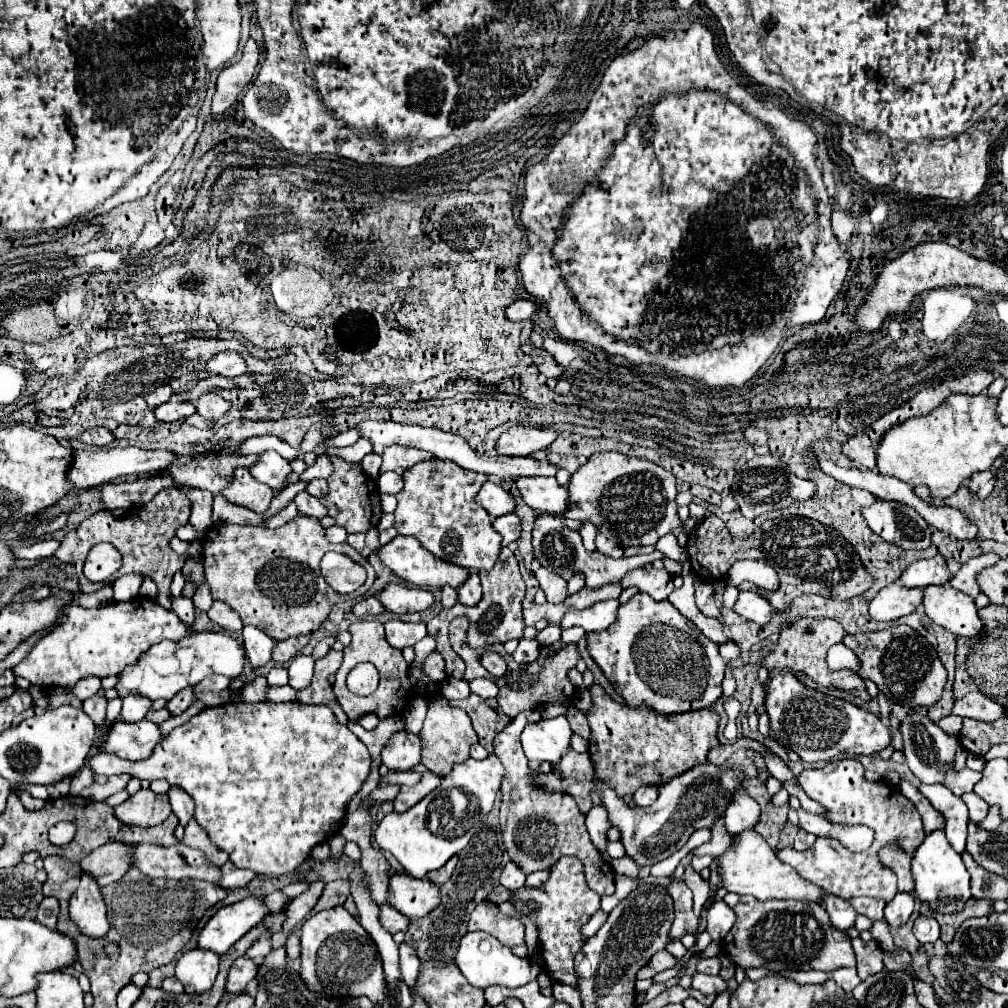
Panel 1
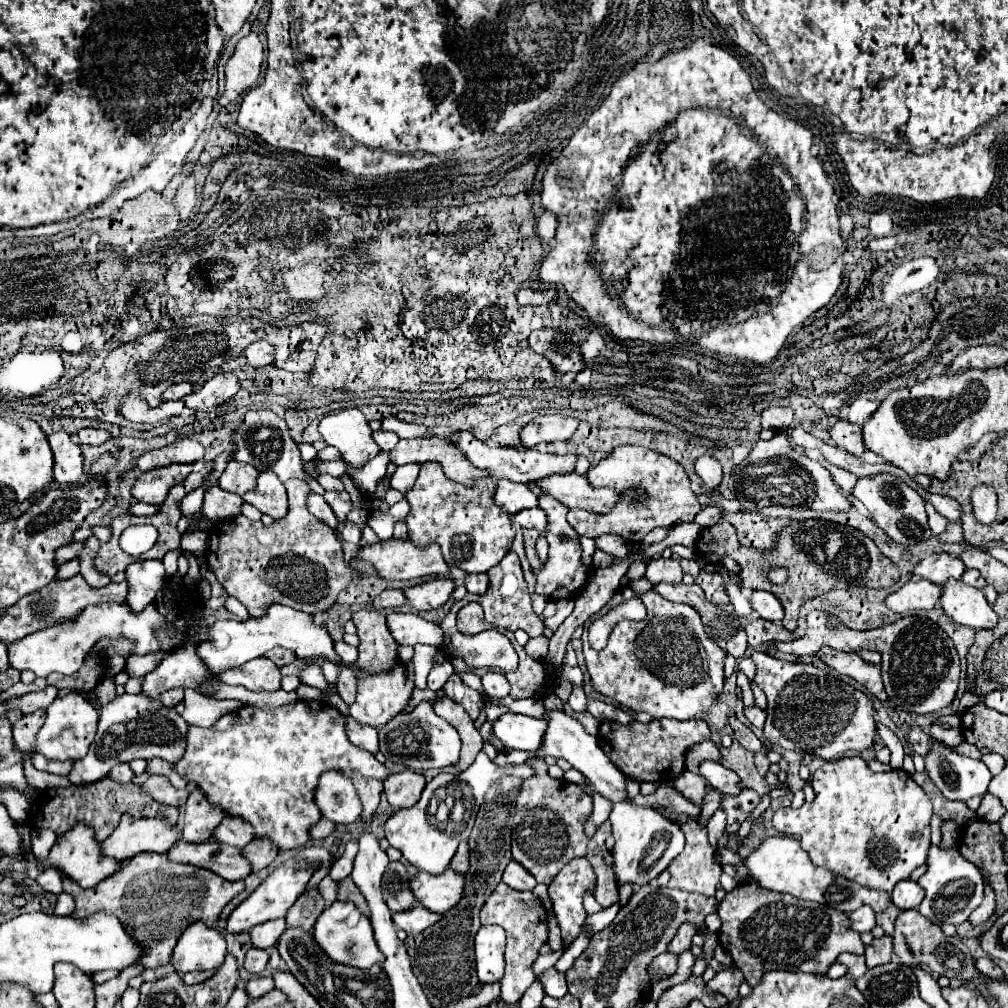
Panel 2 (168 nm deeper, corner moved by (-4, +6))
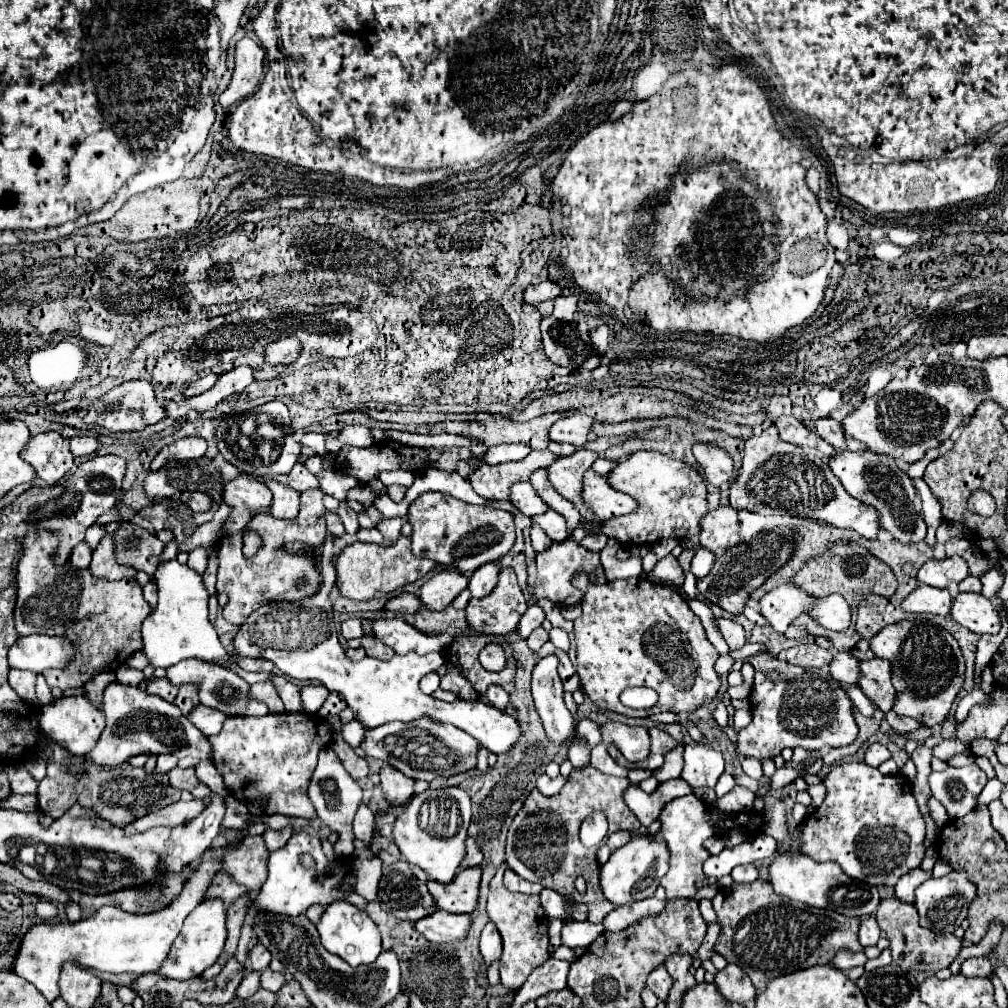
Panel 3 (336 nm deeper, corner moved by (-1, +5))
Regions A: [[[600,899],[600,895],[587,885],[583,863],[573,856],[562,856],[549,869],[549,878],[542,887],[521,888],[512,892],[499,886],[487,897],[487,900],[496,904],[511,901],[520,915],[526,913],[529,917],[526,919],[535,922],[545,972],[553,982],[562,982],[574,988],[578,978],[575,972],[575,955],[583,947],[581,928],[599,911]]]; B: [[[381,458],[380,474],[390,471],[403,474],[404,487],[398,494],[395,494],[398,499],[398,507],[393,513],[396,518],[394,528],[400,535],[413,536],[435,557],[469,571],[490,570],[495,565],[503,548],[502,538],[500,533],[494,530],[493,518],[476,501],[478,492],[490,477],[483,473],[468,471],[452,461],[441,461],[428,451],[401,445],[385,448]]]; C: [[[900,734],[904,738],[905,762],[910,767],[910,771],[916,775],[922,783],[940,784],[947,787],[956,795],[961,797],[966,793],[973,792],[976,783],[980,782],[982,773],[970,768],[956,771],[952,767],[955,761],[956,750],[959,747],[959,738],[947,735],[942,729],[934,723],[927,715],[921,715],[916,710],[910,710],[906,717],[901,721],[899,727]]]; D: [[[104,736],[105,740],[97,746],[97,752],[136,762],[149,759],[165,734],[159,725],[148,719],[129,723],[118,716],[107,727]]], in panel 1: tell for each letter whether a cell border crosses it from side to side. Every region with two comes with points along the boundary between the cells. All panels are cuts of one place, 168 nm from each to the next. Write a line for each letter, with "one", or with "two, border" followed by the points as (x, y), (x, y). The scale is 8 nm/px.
A: one
B: two, border (435, 458), (417, 462), (402, 473)
C: one
D: one

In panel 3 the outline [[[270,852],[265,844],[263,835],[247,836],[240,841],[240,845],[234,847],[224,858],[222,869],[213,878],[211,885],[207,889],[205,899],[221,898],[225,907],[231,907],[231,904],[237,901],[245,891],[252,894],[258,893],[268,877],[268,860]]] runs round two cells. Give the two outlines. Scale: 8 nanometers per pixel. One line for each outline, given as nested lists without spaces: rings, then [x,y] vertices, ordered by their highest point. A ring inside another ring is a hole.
[[[263,835],[247,836],[224,858],[222,870],[232,875],[246,891],[258,893],[268,877],[270,852]]]
[[[221,869],[213,878],[211,885],[207,889],[205,899],[221,898],[225,907],[231,907],[231,904],[237,901],[239,896],[242,896],[246,888],[241,883],[237,883],[228,872]]]

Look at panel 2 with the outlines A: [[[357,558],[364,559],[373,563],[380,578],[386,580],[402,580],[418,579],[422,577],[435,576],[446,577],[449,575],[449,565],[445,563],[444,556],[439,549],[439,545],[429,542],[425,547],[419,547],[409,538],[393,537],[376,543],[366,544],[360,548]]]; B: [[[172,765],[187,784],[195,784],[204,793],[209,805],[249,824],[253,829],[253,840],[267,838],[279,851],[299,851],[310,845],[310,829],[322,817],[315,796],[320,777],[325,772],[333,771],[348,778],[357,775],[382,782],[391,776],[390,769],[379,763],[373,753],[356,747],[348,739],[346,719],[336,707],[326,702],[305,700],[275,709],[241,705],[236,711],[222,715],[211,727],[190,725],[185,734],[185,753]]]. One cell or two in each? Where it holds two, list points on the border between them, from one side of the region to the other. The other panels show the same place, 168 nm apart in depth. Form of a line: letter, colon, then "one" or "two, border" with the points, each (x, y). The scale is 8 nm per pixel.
A: one
B: one

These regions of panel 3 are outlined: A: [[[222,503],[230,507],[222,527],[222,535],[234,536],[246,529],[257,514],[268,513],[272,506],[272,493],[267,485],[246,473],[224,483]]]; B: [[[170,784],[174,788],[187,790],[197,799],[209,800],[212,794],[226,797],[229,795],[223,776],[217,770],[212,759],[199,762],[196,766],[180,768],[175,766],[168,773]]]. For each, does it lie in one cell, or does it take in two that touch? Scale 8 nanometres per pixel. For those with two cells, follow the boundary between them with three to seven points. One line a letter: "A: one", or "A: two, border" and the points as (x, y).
A: one
B: two, border (194, 767), (196, 777), (212, 793)

